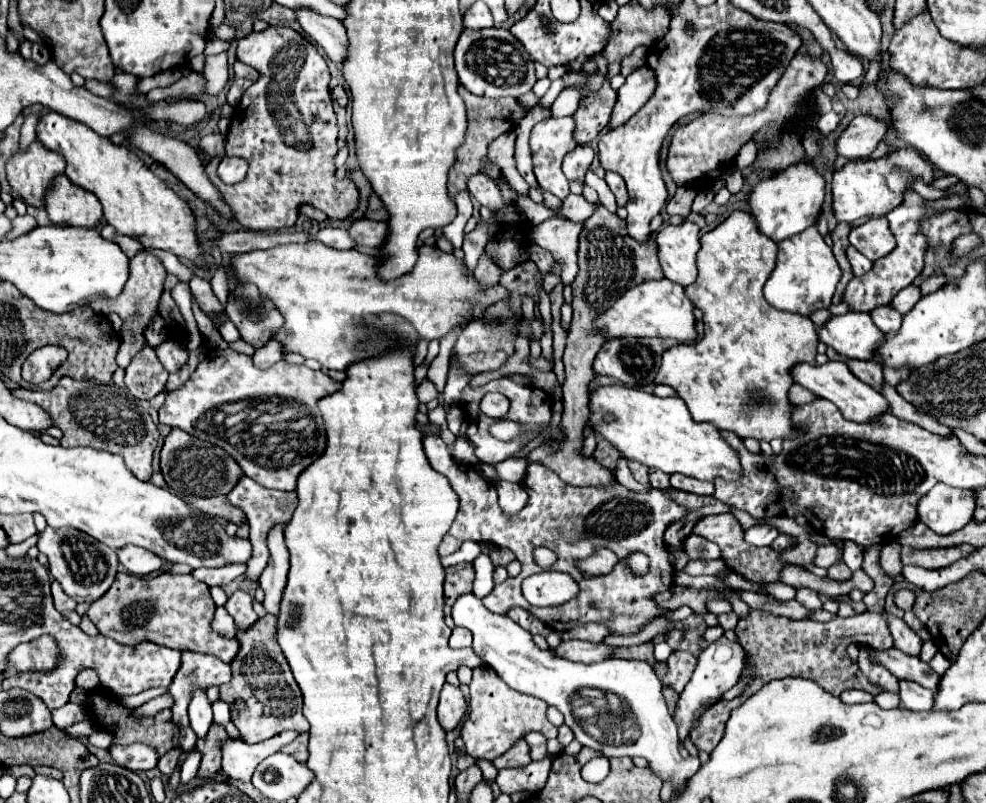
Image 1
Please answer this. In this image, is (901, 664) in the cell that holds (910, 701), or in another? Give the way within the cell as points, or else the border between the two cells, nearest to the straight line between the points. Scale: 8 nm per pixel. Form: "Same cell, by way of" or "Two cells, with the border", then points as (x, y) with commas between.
Two cells, with the border (899, 680), (912, 681), (918, 683), (919, 685), (922, 685), (923, 687), (926, 687), (927, 689), (930, 689), (931, 691), (936, 692)

